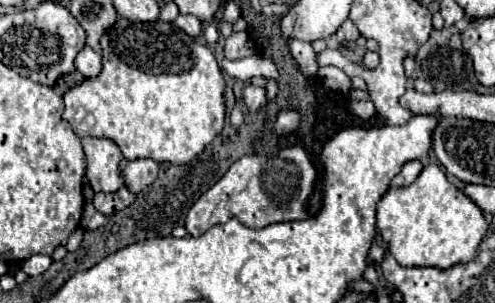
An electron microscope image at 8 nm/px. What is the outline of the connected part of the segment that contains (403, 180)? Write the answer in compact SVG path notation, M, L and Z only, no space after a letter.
M409 161L409 163L405 163L405 167L401 169L401 173L391 181L391 189L393 189L393 187L405 187L405 185L411 185L411 183L419 177L421 169L423 169L421 161Z

